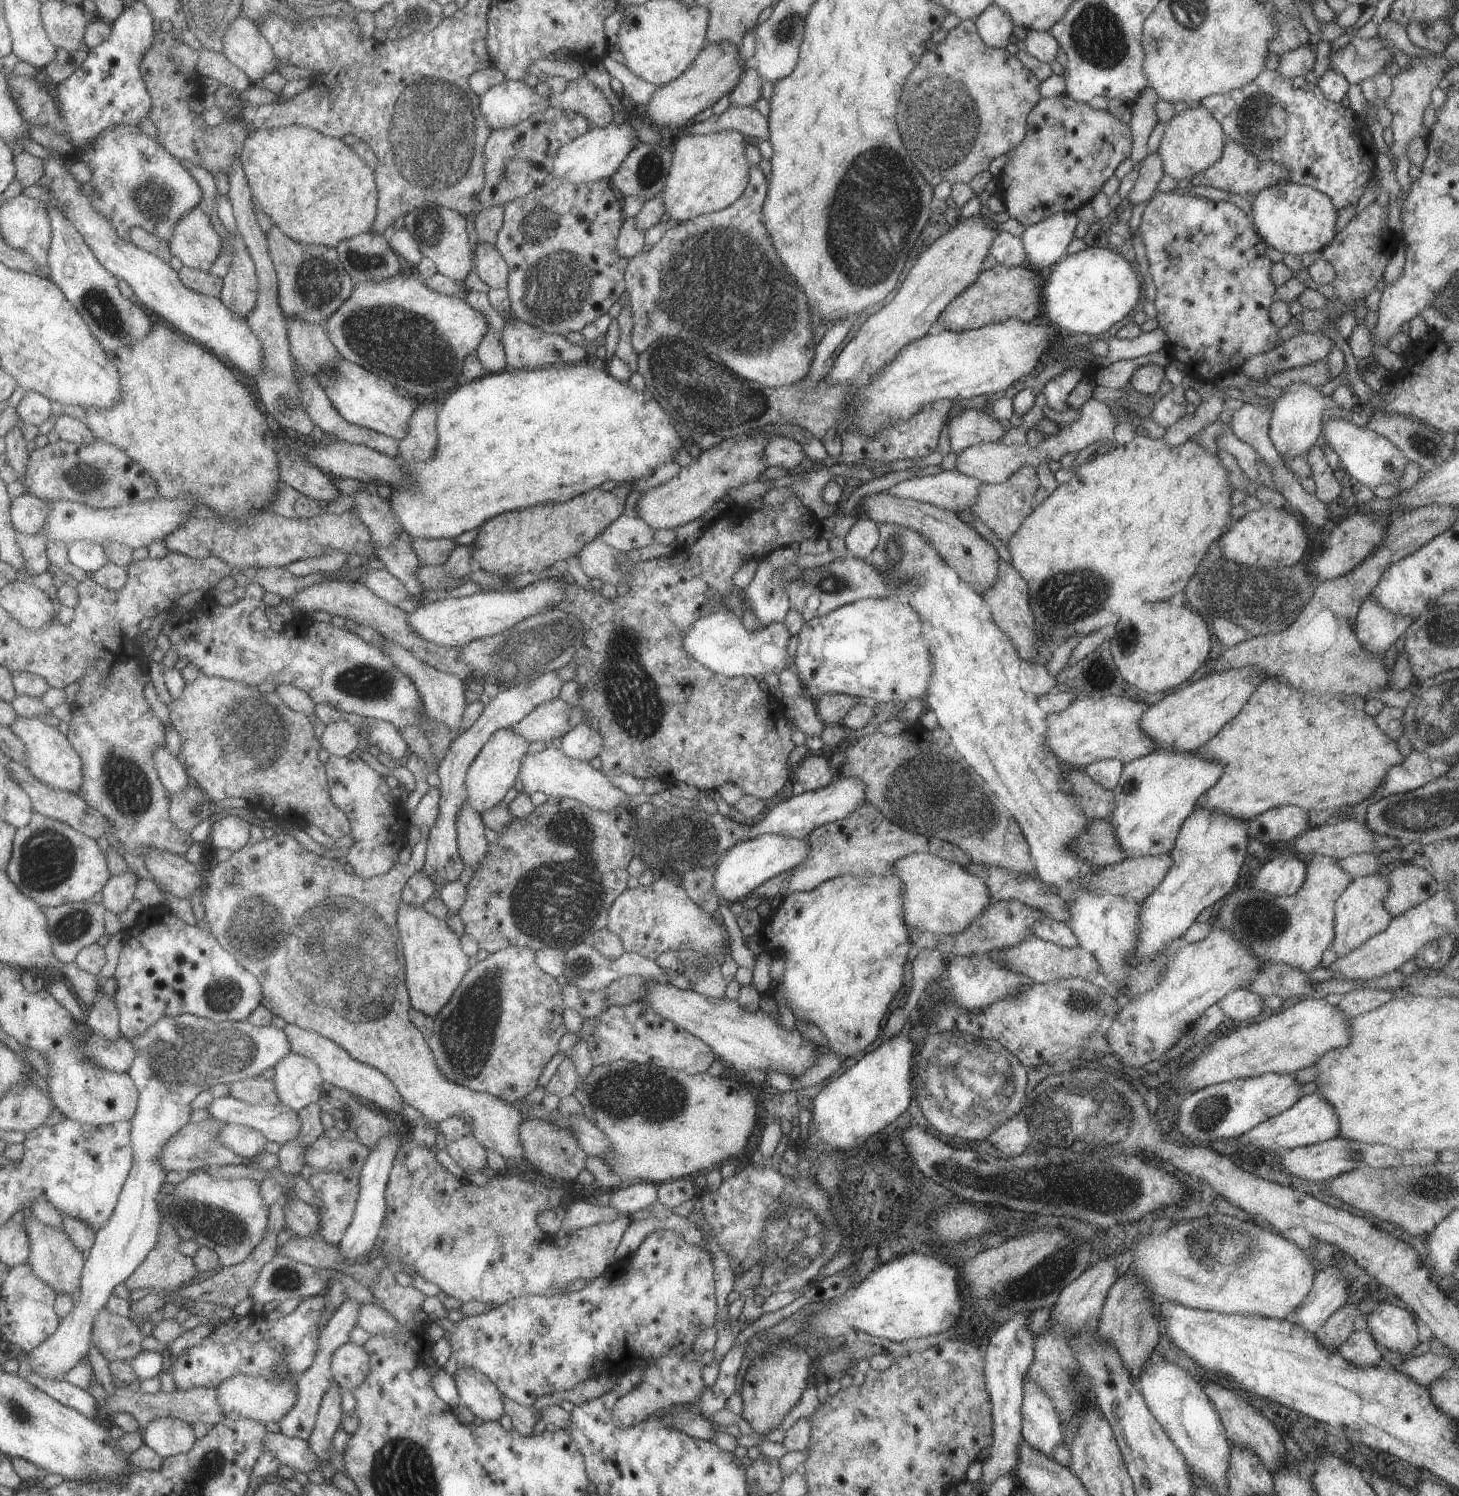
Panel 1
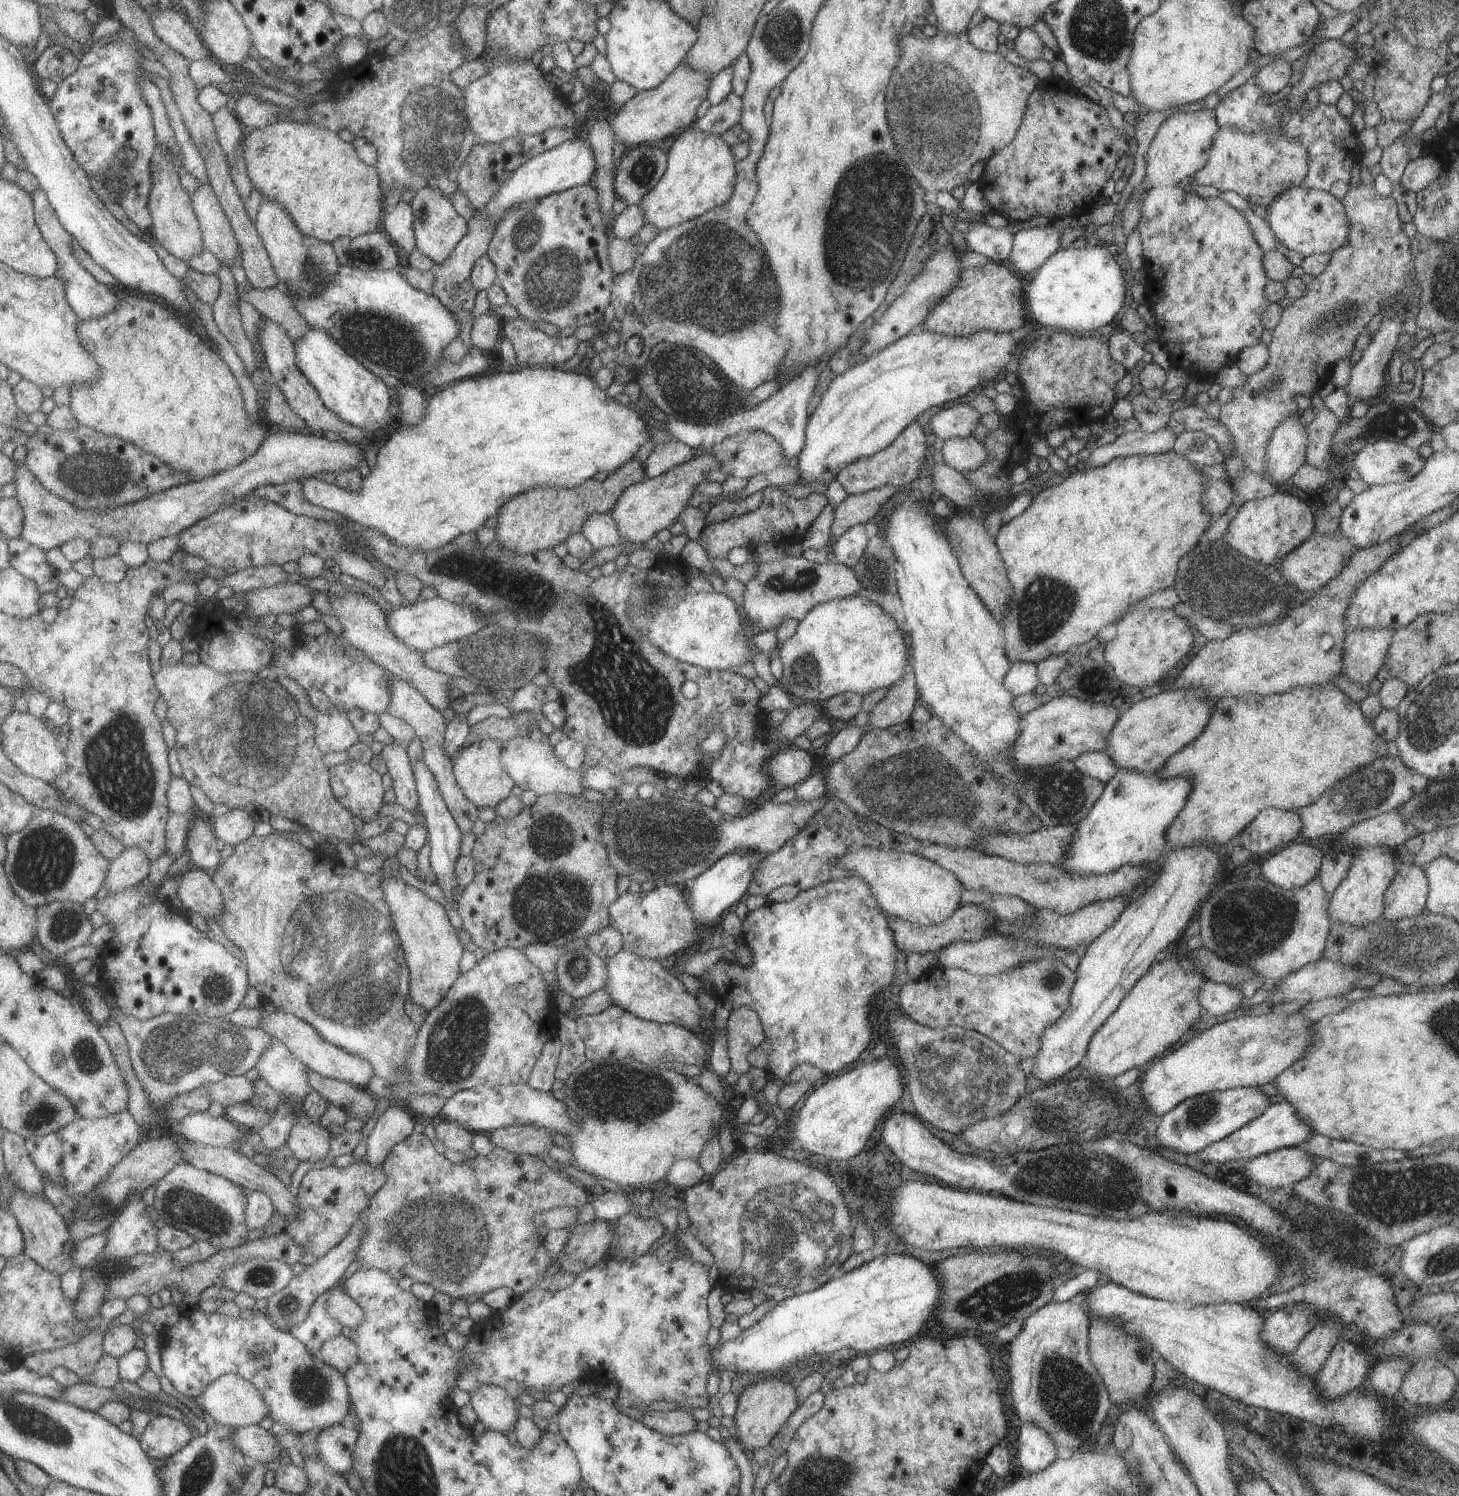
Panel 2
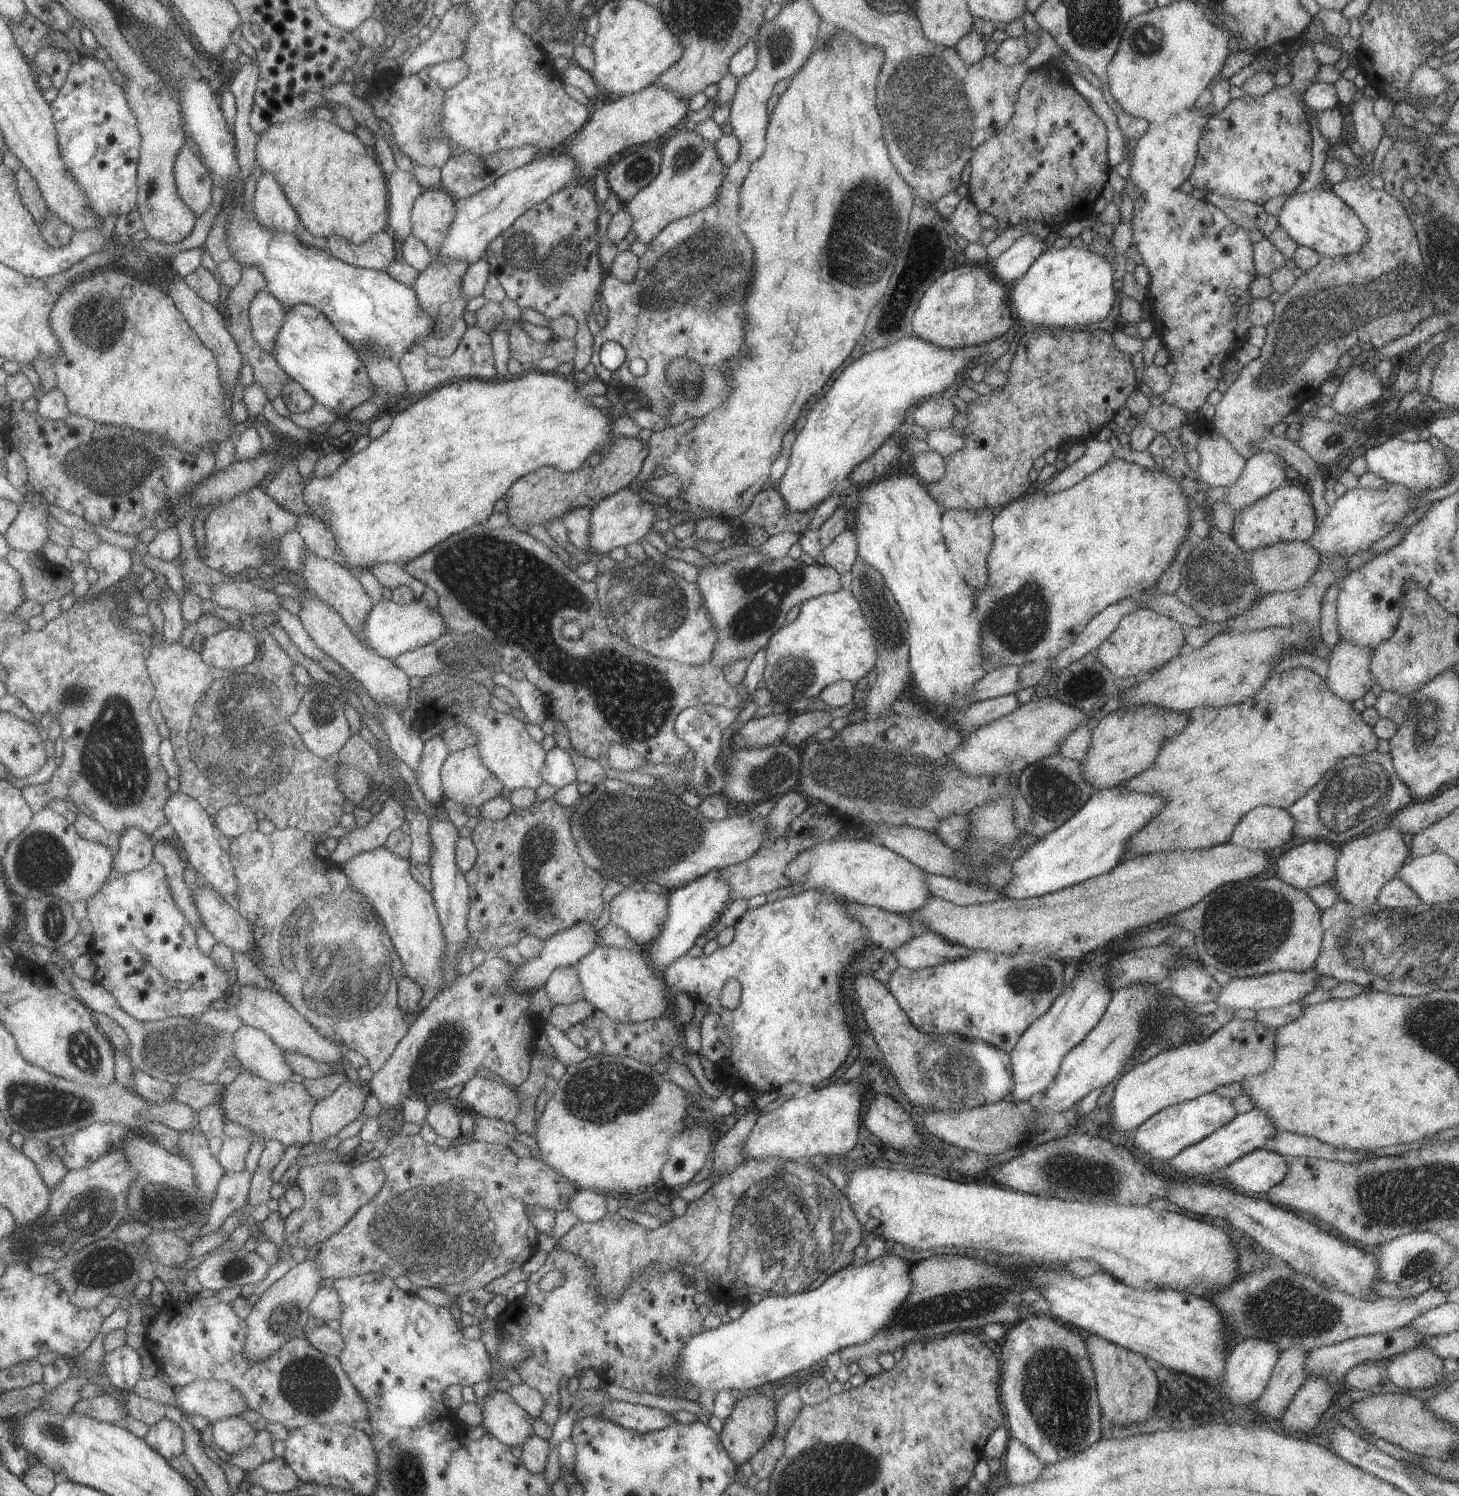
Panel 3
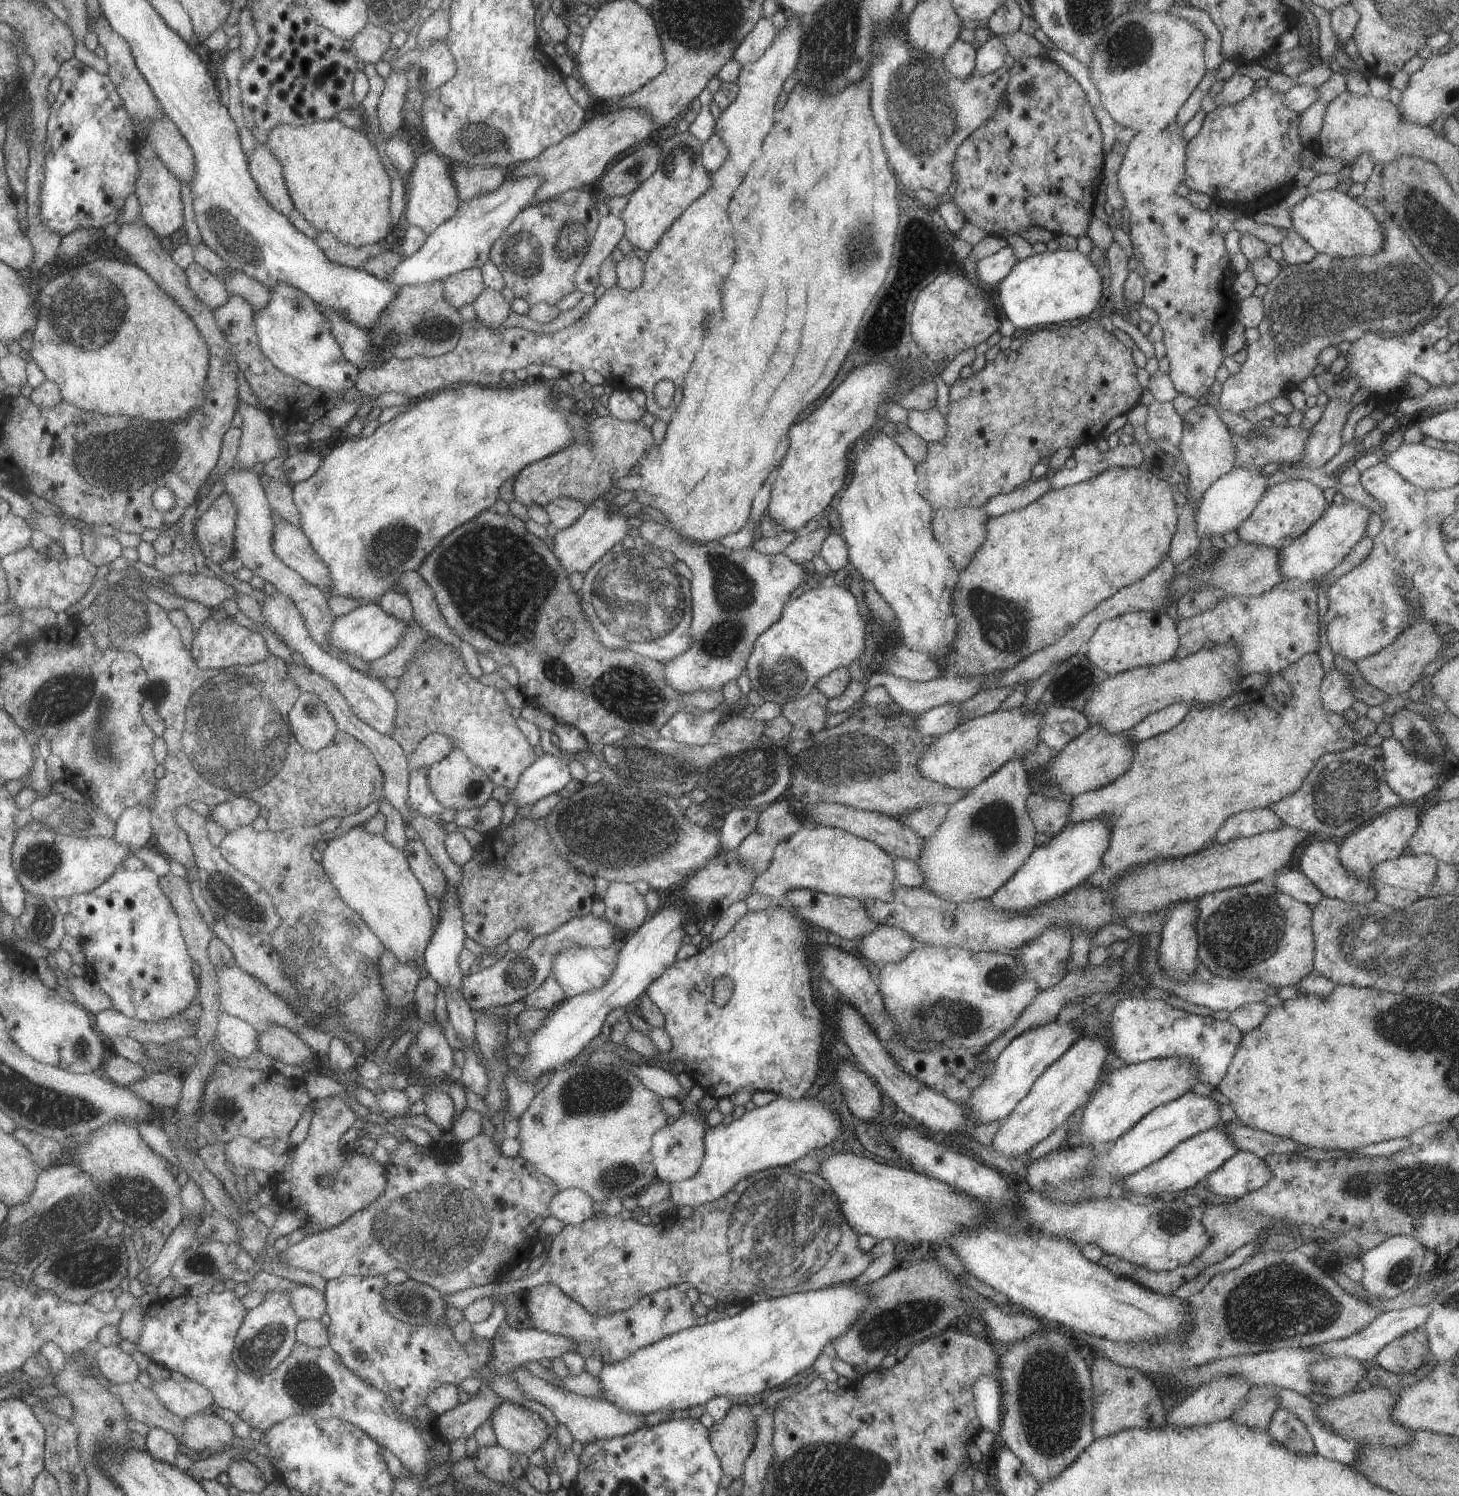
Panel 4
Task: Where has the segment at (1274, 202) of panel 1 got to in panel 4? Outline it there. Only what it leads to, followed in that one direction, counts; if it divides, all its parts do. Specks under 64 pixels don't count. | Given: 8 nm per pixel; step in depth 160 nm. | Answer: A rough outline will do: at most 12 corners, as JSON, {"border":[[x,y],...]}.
{"border":[[1337,189],[1291,210],[1317,254],[1348,259],[1385,244],[1378,219]]}

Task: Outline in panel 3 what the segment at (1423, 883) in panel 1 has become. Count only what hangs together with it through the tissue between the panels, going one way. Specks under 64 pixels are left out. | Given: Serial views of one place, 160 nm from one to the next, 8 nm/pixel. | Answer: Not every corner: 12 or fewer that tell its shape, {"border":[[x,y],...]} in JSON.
{"border":[[1395,876],[1382,887],[1377,902],[1387,909],[1418,906],[1423,900]]}

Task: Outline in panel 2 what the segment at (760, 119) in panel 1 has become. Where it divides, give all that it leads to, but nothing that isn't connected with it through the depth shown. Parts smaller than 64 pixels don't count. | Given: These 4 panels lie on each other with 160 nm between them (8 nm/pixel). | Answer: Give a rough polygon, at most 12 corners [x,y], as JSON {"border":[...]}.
{"border":[[734,92],[695,119],[701,131],[738,130],[743,100]]}

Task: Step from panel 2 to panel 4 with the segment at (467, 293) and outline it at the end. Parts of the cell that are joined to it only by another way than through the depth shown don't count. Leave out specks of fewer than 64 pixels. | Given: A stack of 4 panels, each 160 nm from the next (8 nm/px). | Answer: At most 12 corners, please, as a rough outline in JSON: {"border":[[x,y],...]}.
{"border":[[443,281],[400,287],[369,332],[375,363],[442,356],[459,309]]}

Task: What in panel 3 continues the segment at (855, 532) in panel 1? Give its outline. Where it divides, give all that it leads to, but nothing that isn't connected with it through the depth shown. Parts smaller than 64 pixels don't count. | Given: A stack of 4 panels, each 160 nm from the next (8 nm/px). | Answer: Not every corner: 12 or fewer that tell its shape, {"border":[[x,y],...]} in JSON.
{"border":[[854,530],[842,531],[823,549],[841,575],[859,557]]}

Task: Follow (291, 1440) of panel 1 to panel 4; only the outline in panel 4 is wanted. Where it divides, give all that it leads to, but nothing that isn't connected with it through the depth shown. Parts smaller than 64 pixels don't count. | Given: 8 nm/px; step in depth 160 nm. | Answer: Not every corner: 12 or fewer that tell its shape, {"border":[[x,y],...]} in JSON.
{"border":[[213,1411],[184,1420],[176,1438],[188,1449],[219,1453],[237,1436]]}

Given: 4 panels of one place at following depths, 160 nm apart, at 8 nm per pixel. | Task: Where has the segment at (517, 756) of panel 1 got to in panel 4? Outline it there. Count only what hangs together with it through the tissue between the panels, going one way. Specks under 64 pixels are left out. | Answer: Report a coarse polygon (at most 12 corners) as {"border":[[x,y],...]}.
{"border":[[463,750],[430,766],[437,801],[480,808],[496,787]]}

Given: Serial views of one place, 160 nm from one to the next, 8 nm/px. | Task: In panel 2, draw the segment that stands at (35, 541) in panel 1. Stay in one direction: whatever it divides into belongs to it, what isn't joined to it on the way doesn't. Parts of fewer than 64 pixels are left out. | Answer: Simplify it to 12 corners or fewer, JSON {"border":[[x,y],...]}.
{"border":[[24,537],[9,540],[13,566],[43,594],[60,592],[49,551]]}

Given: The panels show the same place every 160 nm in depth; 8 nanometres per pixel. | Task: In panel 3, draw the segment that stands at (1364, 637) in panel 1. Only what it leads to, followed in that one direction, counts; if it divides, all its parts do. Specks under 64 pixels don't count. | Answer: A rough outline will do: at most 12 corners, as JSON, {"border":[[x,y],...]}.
{"border":[[1344,639],[1328,658],[1329,690],[1349,703],[1375,683],[1373,652]]}

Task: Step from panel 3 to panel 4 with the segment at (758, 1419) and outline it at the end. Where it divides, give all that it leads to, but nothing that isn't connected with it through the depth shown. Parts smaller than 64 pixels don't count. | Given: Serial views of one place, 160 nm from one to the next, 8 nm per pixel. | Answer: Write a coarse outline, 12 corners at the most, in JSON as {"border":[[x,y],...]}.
{"border":[[748,1404],[709,1428],[725,1474],[741,1478],[757,1438]]}

